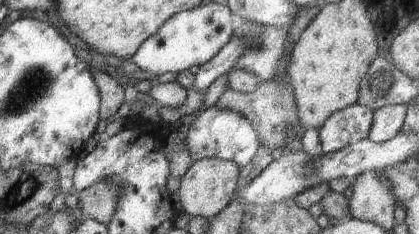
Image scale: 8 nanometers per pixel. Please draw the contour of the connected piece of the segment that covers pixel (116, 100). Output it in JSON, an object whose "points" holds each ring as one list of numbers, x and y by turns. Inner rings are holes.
{"points":[[89,67,100,95,100,120,109,120,124,104,124,88,111,75,94,67]]}

